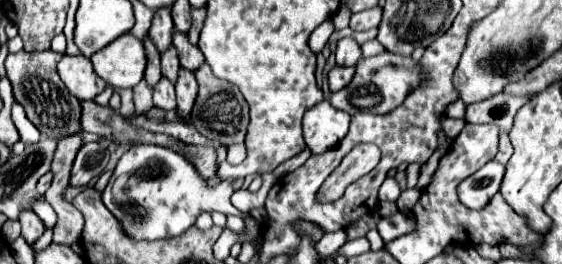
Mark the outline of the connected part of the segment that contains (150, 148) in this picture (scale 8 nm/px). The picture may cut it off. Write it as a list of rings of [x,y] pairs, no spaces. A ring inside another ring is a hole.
[[[132,145],[118,161],[112,177],[102,191],[102,203],[116,217],[122,231],[134,241],[158,241],[180,237],[188,227],[192,227],[200,213],[220,211],[224,215],[248,217],[233,207],[230,201],[232,179],[220,179],[218,185],[210,187],[206,179],[188,163],[180,153],[160,147],[160,145]],[[114,189],[118,195],[114,197]]]

